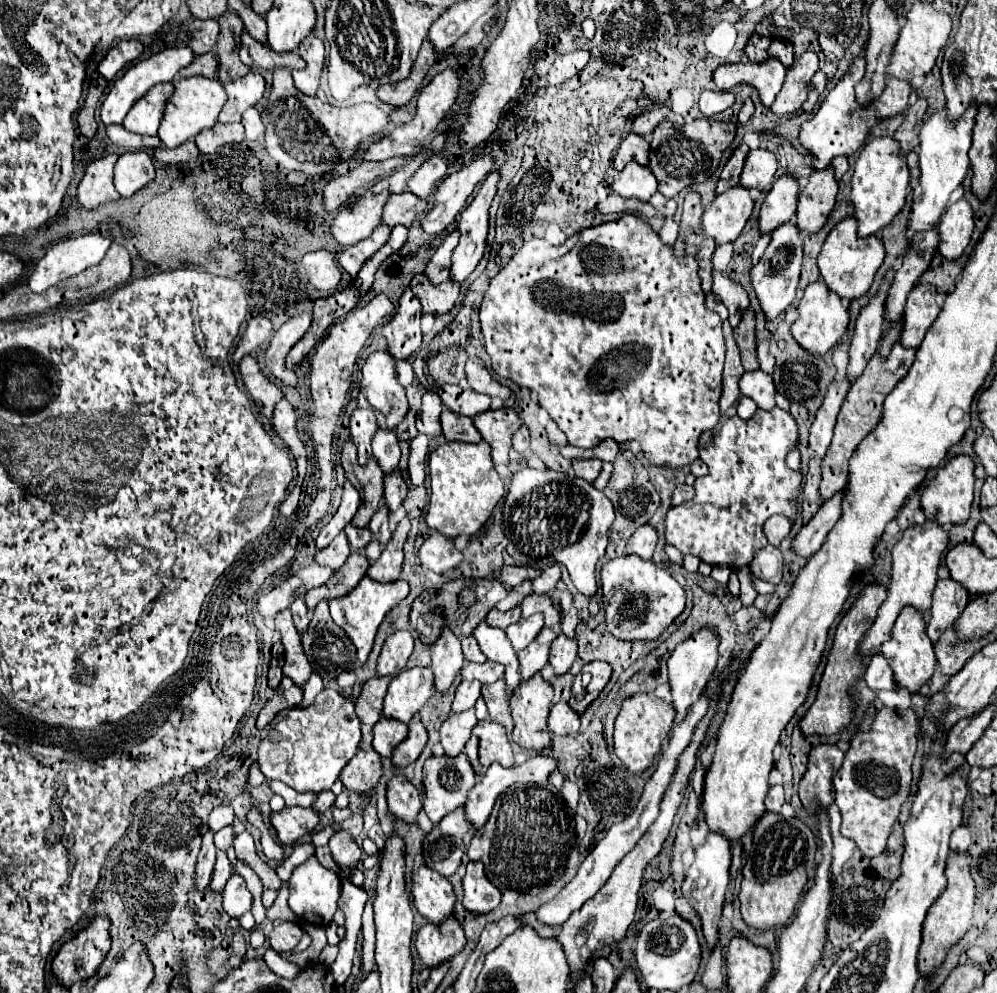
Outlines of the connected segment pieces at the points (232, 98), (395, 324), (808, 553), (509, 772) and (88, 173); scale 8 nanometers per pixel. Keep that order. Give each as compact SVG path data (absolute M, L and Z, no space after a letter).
M251 72L249 76L223 84L223 88L229 94L229 100L219 114L219 122L241 122L243 112L263 98L265 78L259 72Z
M409 292L399 298L399 308L393 318L383 326L387 352L395 360L409 360L421 346L421 304Z
M841 492L835 494L831 500L827 500L819 508L819 512L811 518L811 522L797 532L791 550L801 558L811 558L821 548L839 516L841 516Z
M491 764L491 768L471 788L469 800L465 804L465 812L475 828L481 828L487 822L487 816L491 814L497 796L515 782L515 774L517 772L513 772L513 768Z
M109 154L87 166L77 186L77 198L85 208L97 208L103 202L119 200L119 192L113 186L113 166L117 158L117 154Z

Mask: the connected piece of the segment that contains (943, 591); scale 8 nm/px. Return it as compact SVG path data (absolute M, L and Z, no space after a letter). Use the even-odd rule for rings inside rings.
M937 580L937 588L933 592L931 618L927 624L927 636L933 644L937 644L939 636L957 620L957 616L965 610L969 602L967 590L955 580Z

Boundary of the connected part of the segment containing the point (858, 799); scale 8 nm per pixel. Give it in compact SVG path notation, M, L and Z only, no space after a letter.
M883 708L869 732L859 732L851 740L845 762L835 774L835 804L841 810L841 834L855 840L865 856L881 856L887 848L887 838L899 818L901 804L911 792L911 762L917 748L917 716L911 708Z

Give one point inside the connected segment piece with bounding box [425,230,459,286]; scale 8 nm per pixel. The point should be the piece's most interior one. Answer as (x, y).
(437, 270)

